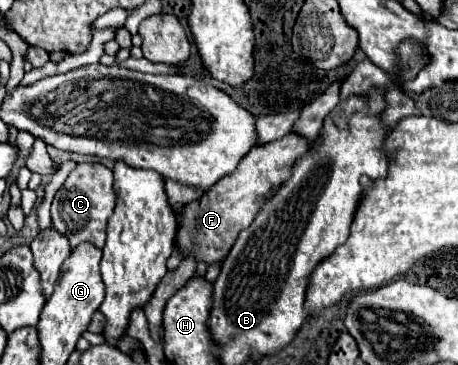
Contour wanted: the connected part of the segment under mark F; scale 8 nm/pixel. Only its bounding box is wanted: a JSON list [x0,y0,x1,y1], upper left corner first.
[177,133,309,261]

